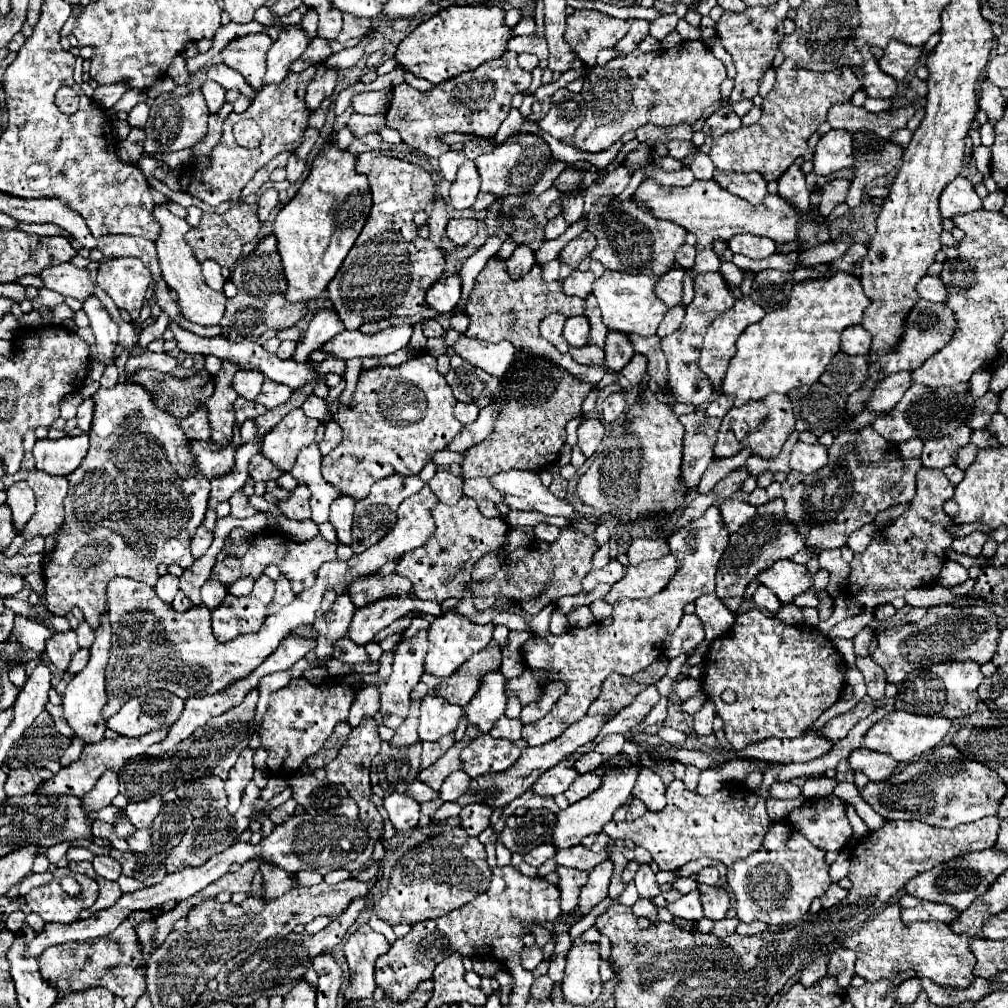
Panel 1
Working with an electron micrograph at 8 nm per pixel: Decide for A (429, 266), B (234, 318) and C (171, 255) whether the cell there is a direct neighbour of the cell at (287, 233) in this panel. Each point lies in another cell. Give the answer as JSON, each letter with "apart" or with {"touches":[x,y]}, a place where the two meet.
{"A":{"touches":[364,222]},"B":{"touches":[283,274]},"C":"apart"}

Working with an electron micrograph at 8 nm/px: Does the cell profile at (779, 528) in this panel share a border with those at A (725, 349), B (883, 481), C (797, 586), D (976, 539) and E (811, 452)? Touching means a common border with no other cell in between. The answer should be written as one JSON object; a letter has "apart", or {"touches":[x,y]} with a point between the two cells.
{"A":"apart","B":{"touches":[792,522]},"C":{"touches":[771,564]},"D":"apart","E":"apart"}

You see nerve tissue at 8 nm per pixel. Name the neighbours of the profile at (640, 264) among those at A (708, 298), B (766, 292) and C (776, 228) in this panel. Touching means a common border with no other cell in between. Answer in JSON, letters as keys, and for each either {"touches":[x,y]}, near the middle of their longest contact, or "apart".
{"A":"apart","B":"apart","C":{"touches":[655,217]}}

